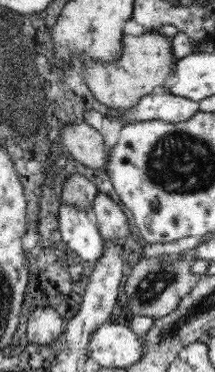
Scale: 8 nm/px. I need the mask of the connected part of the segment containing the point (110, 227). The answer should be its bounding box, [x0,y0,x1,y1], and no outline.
[93,193,129,247]

